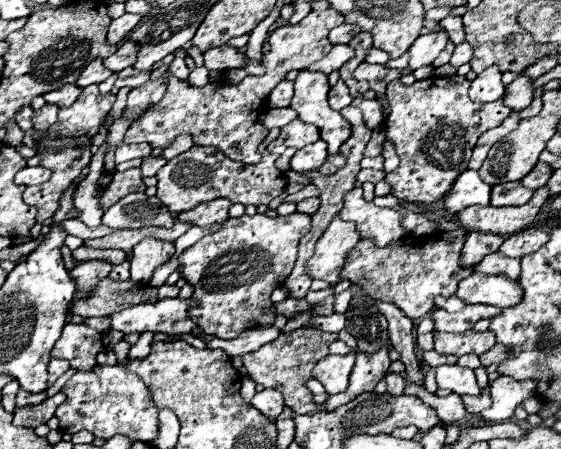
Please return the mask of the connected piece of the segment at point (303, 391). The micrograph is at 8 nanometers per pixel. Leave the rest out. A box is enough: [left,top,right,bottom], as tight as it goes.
[243,328,337,414]

